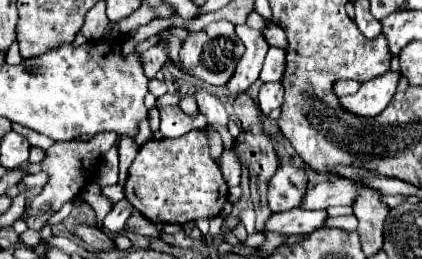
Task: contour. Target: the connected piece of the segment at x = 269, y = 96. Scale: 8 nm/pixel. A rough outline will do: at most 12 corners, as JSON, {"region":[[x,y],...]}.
{"region":[[280,81],[264,83],[258,103],[264,115],[282,107],[284,87]]}

